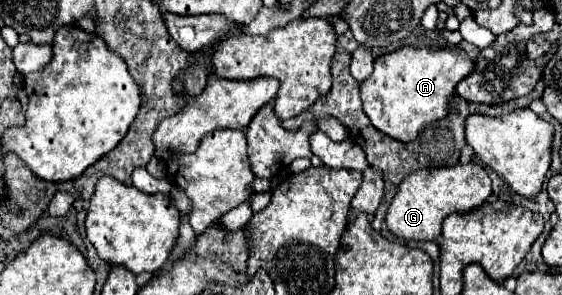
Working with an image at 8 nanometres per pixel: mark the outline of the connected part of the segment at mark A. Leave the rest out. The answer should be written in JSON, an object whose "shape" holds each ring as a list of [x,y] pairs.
{"shape":[[[402,47],[374,61],[374,73],[362,81],[360,95],[370,123],[384,135],[410,143],[428,125],[448,115],[448,103],[458,81],[474,71],[474,61],[460,47]]]}

